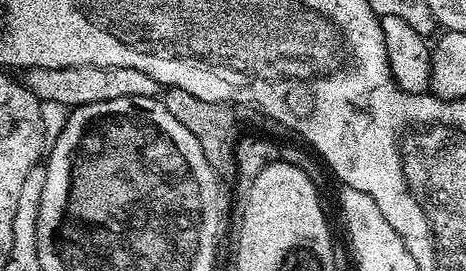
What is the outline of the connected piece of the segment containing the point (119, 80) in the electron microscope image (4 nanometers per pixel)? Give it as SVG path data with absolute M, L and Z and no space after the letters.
M74 65L62 69L42 69L30 67L23 72L22 82L34 97L38 97L41 103L46 101L58 101L58 105L66 105L69 109L75 109L82 105L94 105L98 101L114 101L118 97L150 97L157 98L161 94L162 84L154 81L150 73L142 73L139 69L122 69L121 67L99 67L98 65Z

